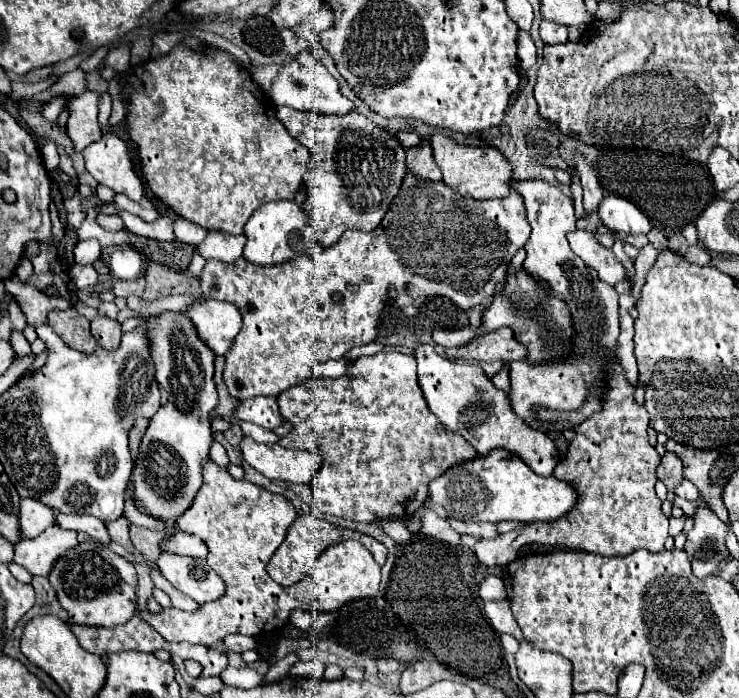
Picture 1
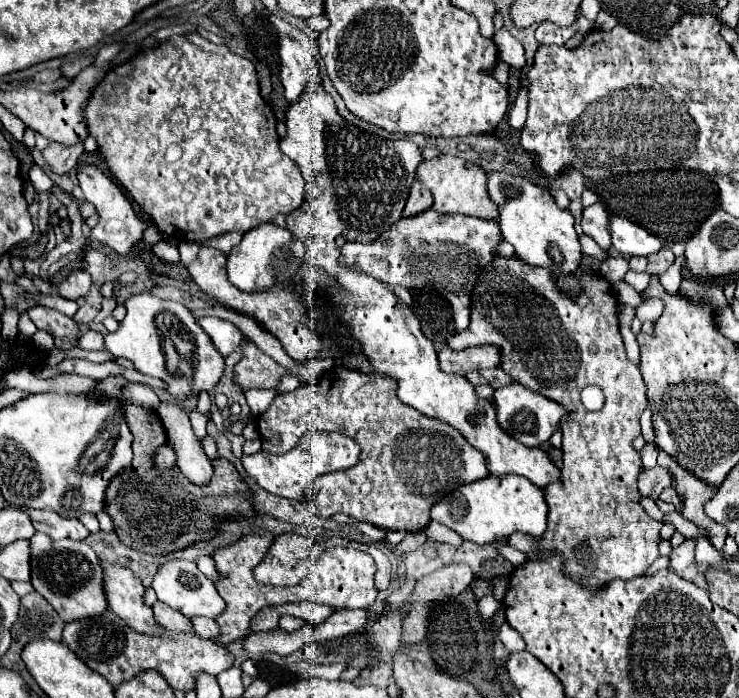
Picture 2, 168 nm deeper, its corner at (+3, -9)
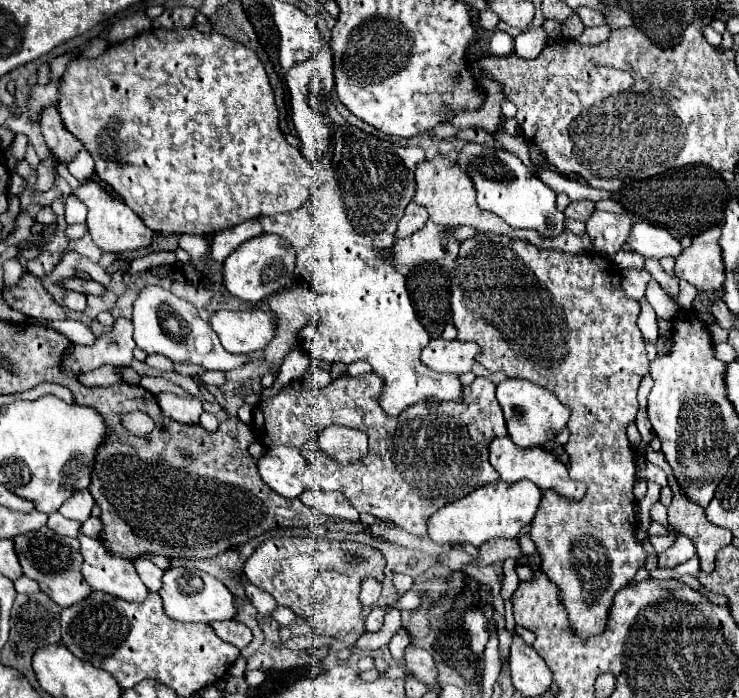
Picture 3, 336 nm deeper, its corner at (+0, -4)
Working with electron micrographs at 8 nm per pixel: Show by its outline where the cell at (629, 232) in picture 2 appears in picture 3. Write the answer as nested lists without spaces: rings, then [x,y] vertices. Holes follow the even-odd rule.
[[[636,222],[630,230],[630,236],[626,244],[642,254],[644,258],[662,258],[662,256],[678,256],[682,252],[682,246],[676,238],[670,236],[668,230],[652,226],[648,222]]]

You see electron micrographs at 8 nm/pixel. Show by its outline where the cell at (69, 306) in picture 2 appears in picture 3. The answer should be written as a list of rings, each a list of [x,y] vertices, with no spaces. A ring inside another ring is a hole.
[[[66,292],[64,302],[66,302],[66,308],[74,310],[74,312],[84,312],[84,308],[86,308],[86,296],[78,294],[78,292]]]

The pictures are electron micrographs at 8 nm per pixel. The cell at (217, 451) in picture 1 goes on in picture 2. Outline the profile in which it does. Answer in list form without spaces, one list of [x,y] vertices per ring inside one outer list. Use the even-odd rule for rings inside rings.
[[[193,411],[189,417],[191,417],[193,431],[197,433],[197,437],[199,437],[199,439],[203,439],[203,437],[207,435],[207,431],[205,431],[205,425],[207,425],[209,417],[207,417],[207,415],[203,415],[203,413],[199,413],[199,411]]]

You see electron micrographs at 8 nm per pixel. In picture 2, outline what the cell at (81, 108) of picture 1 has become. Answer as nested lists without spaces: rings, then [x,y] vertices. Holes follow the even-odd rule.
[[[49,143],[47,149],[43,149],[43,159],[47,161],[47,165],[51,167],[53,173],[65,175],[67,171],[77,167],[77,159],[83,153],[83,145],[73,145],[73,147],[65,147],[65,145],[57,145],[57,143]]]

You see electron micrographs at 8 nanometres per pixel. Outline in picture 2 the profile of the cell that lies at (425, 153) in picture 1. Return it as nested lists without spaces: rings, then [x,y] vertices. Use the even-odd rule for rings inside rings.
[[[415,179],[409,199],[407,199],[407,205],[403,209],[403,217],[415,217],[415,215],[427,211],[431,207],[431,203],[433,203],[433,199],[429,197],[429,191],[425,189],[425,185],[421,185],[421,181]]]

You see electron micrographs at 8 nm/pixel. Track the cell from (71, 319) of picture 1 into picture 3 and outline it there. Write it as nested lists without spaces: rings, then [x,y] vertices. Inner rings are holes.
[[[24,274],[16,288],[2,290],[4,300],[10,308],[36,318],[36,320],[62,320],[66,318],[66,312],[60,304],[52,300],[52,296],[42,288],[40,280],[32,274]]]

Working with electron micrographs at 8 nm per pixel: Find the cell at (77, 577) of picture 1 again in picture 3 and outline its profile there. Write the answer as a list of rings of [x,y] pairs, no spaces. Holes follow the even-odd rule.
[[[42,526],[40,530],[16,536],[14,544],[24,574],[36,580],[40,584],[40,590],[46,592],[60,608],[78,604],[88,596],[88,592],[92,592],[92,588],[88,588],[88,582],[80,572],[80,564],[84,558],[80,556],[80,542],[76,538],[54,534],[52,530]]]

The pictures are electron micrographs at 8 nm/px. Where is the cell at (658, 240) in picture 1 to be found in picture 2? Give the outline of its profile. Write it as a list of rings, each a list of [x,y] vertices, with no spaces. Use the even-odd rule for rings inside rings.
[[[663,249],[655,255],[649,255],[649,267],[647,267],[647,273],[651,275],[657,275],[657,273],[663,273],[665,269],[669,269],[675,261],[675,255],[671,253],[671,249]]]

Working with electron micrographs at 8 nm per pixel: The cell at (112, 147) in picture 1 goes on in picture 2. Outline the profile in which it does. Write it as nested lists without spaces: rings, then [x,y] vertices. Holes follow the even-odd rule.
[[[81,167],[77,173],[77,179],[83,189],[85,199],[95,205],[97,215],[99,215],[99,223],[91,231],[93,241],[109,245],[111,249],[115,249],[121,255],[129,253],[137,243],[143,241],[143,231],[149,227],[149,223],[137,217],[131,201],[125,197],[125,193],[119,189],[119,185],[109,175],[101,173],[97,167]]]

